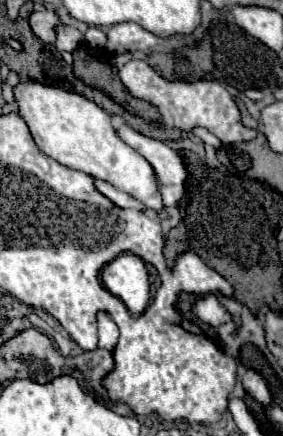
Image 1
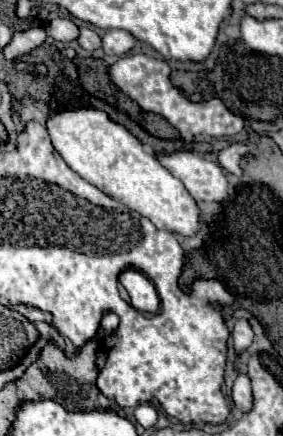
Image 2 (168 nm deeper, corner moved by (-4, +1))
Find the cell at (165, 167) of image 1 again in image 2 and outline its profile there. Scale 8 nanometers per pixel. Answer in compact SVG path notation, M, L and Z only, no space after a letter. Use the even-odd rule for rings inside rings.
M178 150L172 154L156 154L156 158L164 168L168 168L176 178L180 178L180 182L196 202L212 202L226 198L228 182L224 178L224 170L218 164L186 150Z

